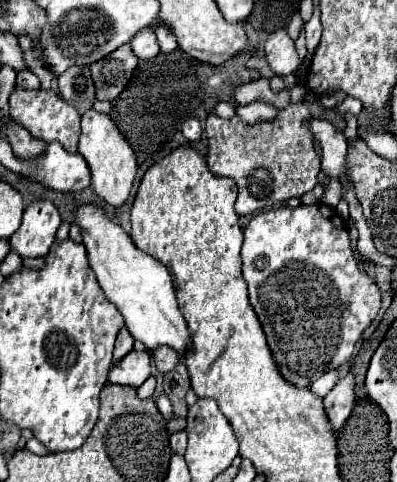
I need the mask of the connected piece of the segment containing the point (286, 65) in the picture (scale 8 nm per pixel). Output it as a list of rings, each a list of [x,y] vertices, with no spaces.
[[[278,29],[270,33],[268,41],[264,43],[264,53],[266,53],[266,61],[270,69],[280,77],[296,73],[300,65],[294,41],[288,37],[286,29]]]

